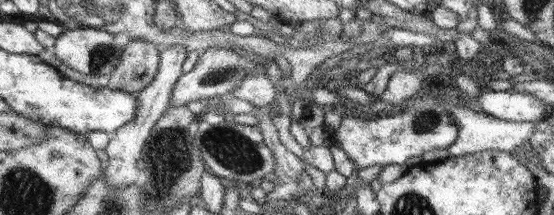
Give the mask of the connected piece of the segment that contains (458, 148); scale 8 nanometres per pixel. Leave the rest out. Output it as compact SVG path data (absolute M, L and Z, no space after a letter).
M446 103L446 107L449 107L449 116L453 117L459 128L457 141L446 149L449 156L462 156L487 150L515 152L518 147L527 146L527 141L536 128L535 122L504 121L487 115L487 113L469 109L467 106Z

